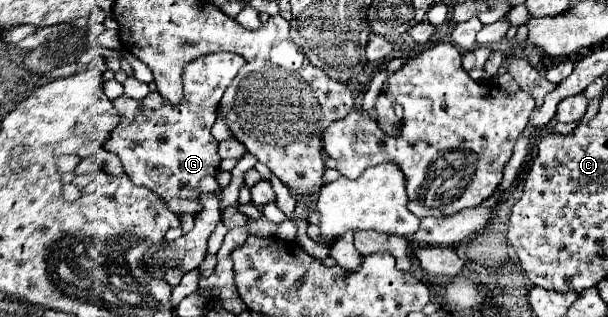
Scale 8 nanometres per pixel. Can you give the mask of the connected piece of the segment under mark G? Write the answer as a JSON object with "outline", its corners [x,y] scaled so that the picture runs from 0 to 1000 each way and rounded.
{"outline":[[[352,164],[309,196],[299,221],[303,309],[289,334],[270,315],[260,290],[247,290],[234,315],[220,315],[207,297],[188,315],[188,341],[197,353],[197,391],[194,410],[188,410],[188,435],[181,435],[171,454],[171,473],[188,479],[201,505],[204,543],[217,562],[220,580],[253,599],[260,618],[270,625],[276,656],[289,675],[322,675],[332,662],[332,644],[326,637],[332,612],[365,606],[365,587],[355,574],[355,543],[362,536],[359,448],[345,423],[345,404],[352,397],[359,328],[368,284],[375,278],[375,265],[385,252],[385,240],[398,208],[401,208],[401,183],[391,183],[391,170],[378,170],[378,164]]]}

